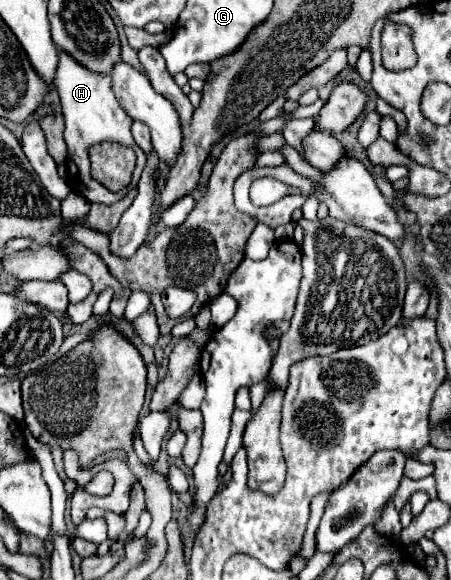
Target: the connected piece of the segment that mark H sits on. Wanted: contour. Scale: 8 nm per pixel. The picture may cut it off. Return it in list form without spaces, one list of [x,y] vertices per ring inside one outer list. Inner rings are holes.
[[[59,52],[59,66],[53,78],[53,86],[61,98],[63,116],[65,116],[65,142],[69,146],[69,158],[67,158],[67,184],[71,190],[81,194],[89,202],[101,202],[101,204],[115,204],[119,202],[131,188],[137,188],[141,170],[145,166],[145,152],[135,144],[131,136],[131,118],[121,110],[117,104],[113,90],[111,90],[111,76],[97,76],[97,72],[89,72],[89,68],[81,68],[73,56],[65,56],[65,52]],[[97,108],[105,108],[103,112],[97,112]],[[105,140],[121,142],[135,150],[137,154],[137,166],[133,172],[131,184],[121,192],[107,190],[101,182],[93,180],[90,174],[90,160],[88,150],[90,147]]]

